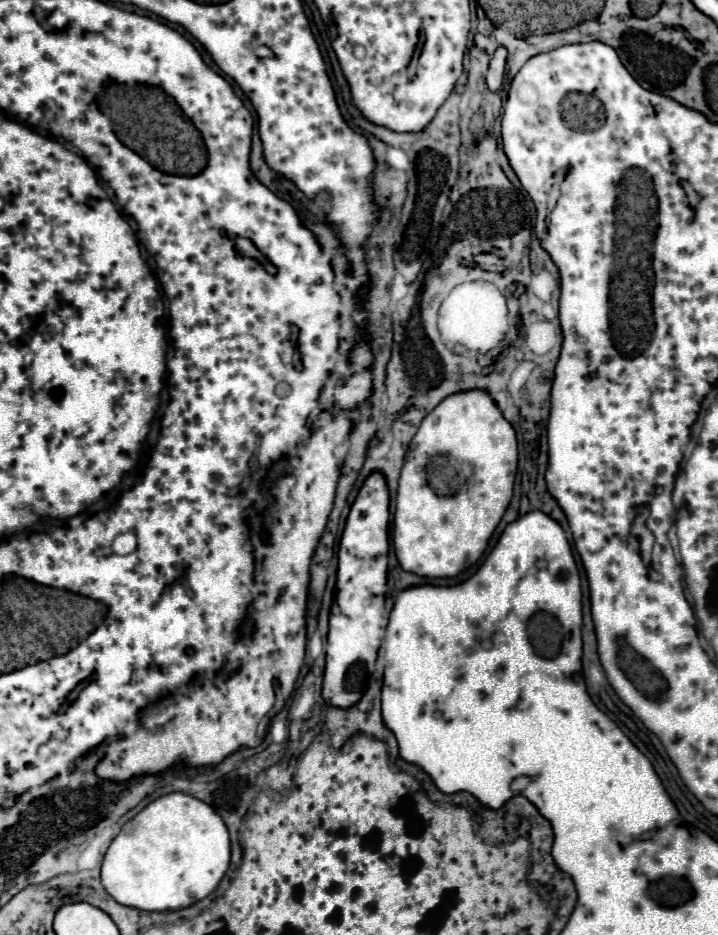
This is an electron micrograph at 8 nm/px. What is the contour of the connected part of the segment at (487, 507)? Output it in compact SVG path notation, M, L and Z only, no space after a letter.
M484 390L460 392L442 400L424 420L410 442L400 474L398 502L394 512L394 552L400 566L424 578L454 578L484 554L492 532L502 520L510 500L518 464L514 428L504 420L498 406Z

